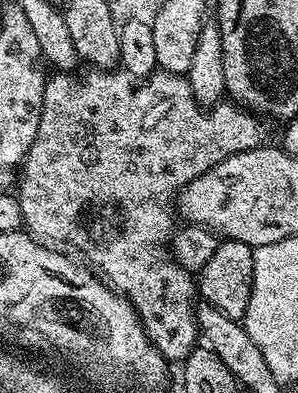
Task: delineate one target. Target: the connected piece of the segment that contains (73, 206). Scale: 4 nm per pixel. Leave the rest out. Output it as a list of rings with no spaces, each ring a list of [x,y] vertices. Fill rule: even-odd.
[[[88,69],[85,75],[81,73],[52,73],[47,76],[44,85],[44,100],[42,101],[42,113],[38,121],[38,133],[34,137],[34,145],[30,145],[28,155],[22,164],[24,176],[18,179],[18,198],[22,205],[22,217],[24,227],[33,239],[49,245],[63,245],[73,252],[79,253],[103,278],[109,287],[120,292],[134,305],[150,341],[162,353],[162,357],[169,361],[183,361],[195,347],[201,338],[200,326],[196,323],[196,309],[198,306],[198,283],[193,272],[182,269],[176,264],[165,249],[169,246],[174,234],[172,227],[172,215],[174,219],[174,207],[168,202],[179,196],[180,190],[190,181],[194,181],[202,173],[206,173],[218,161],[230,157],[234,153],[249,151],[261,146],[265,142],[264,127],[259,118],[251,111],[231,102],[221,101],[210,108],[203,108],[197,103],[194,93],[190,89],[187,78],[183,75],[175,75],[169,71],[159,69],[152,72],[148,78],[136,78],[131,73],[121,69]]]

